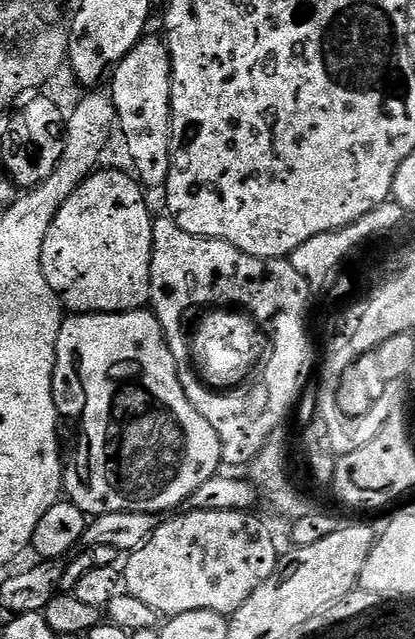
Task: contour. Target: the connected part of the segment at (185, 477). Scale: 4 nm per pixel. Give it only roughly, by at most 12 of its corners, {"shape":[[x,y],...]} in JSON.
{"shape":[[154,311],[64,318],[51,392],[88,517],[220,474]]}

